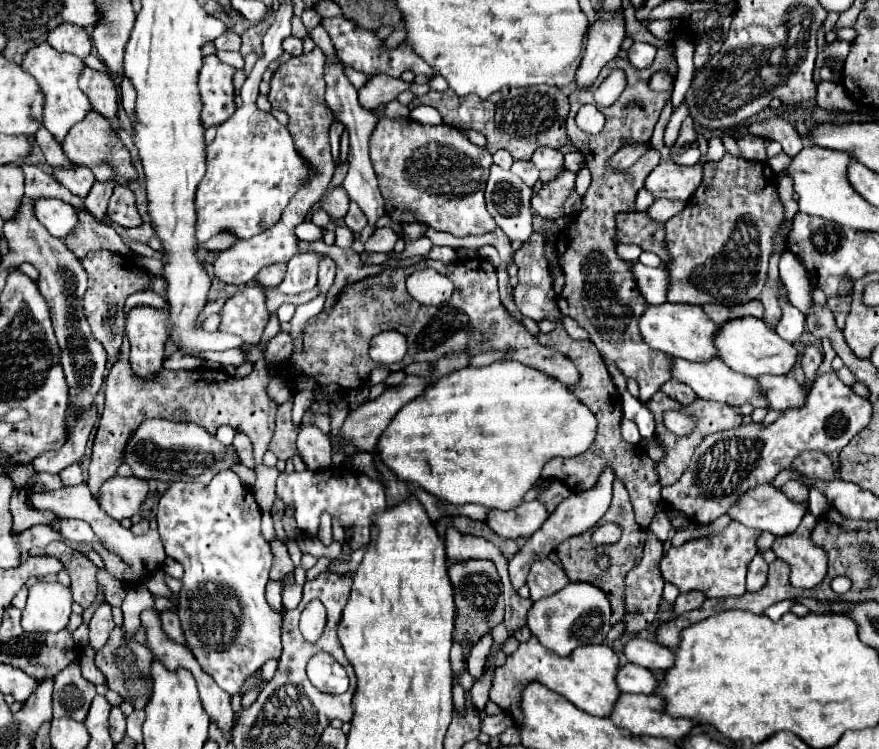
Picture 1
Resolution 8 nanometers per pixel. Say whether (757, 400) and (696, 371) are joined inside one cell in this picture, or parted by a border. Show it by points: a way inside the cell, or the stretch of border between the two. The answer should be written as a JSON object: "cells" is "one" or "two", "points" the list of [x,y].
{"cells":"one","points":[[725,389]]}

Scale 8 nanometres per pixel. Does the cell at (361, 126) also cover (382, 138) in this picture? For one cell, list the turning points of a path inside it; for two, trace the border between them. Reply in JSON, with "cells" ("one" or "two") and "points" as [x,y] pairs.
{"cells":"two","points":[[386,212],[384,198],[380,193],[378,180],[371,162],[370,139],[377,124],[383,118],[409,117]]}

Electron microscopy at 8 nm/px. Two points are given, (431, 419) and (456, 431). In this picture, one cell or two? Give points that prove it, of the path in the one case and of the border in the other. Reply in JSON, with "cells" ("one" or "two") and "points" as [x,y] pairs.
{"cells":"one","points":[[444,426]]}

